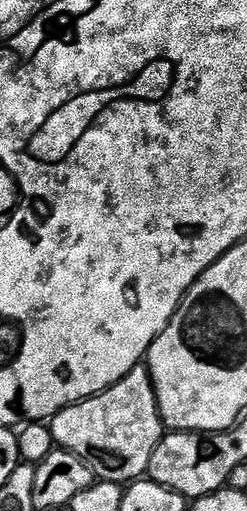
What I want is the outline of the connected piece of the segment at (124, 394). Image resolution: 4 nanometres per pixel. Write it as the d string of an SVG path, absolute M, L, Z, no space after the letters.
M144 367L130 371L130 375L126 375L114 387L58 411L50 419L50 428L57 446L83 459L91 467L93 478L112 481L119 486L135 483L147 474L150 455L154 455L154 447L158 447L166 432L164 420L158 411L152 380Z

